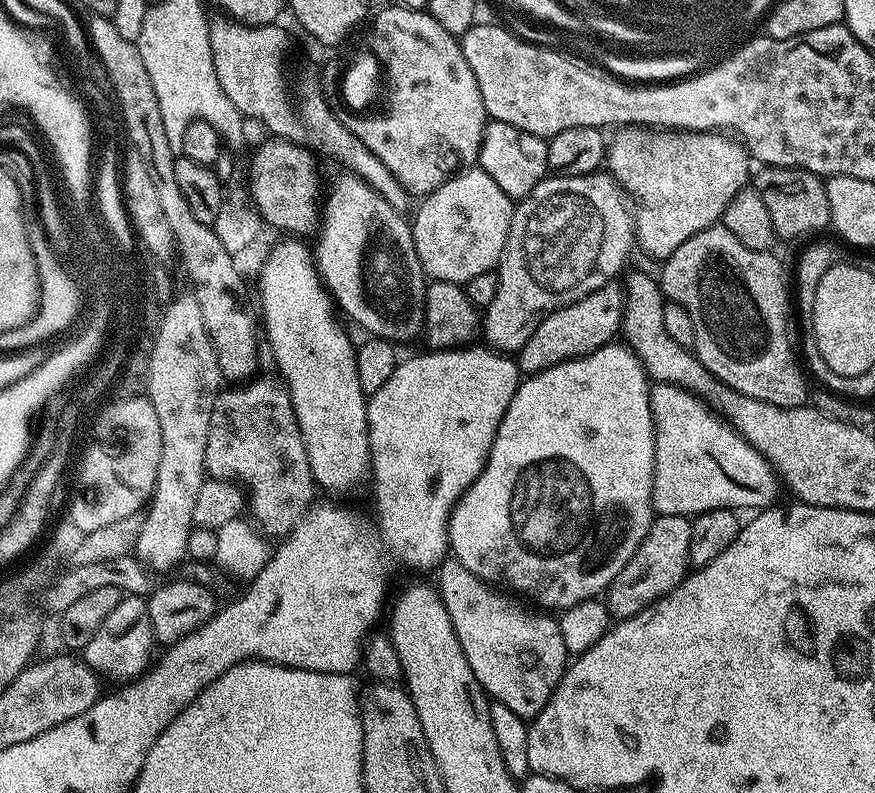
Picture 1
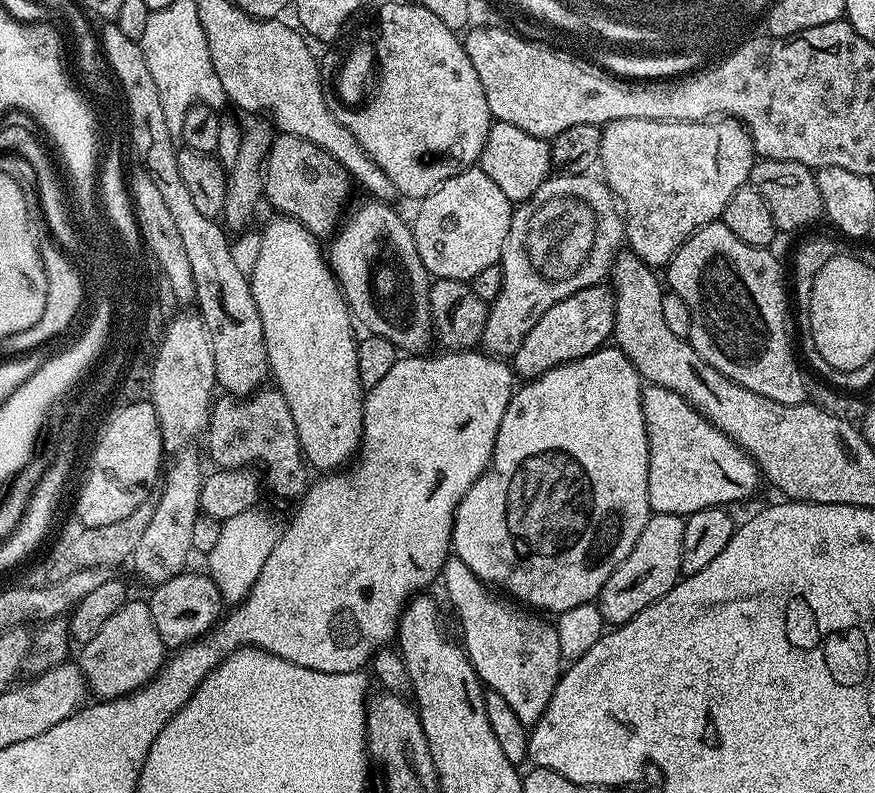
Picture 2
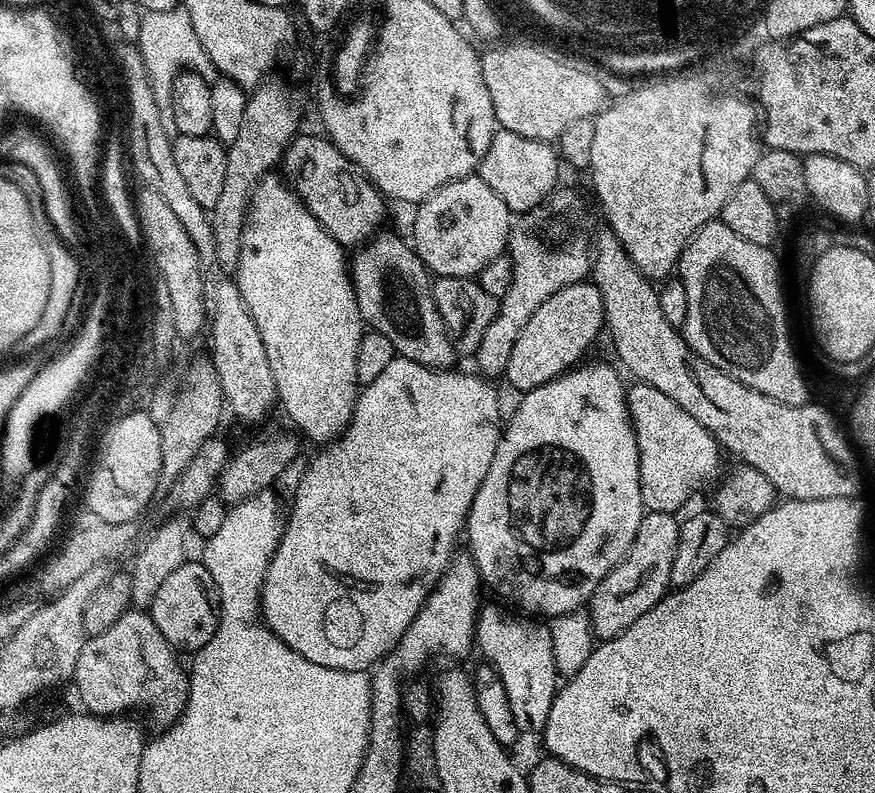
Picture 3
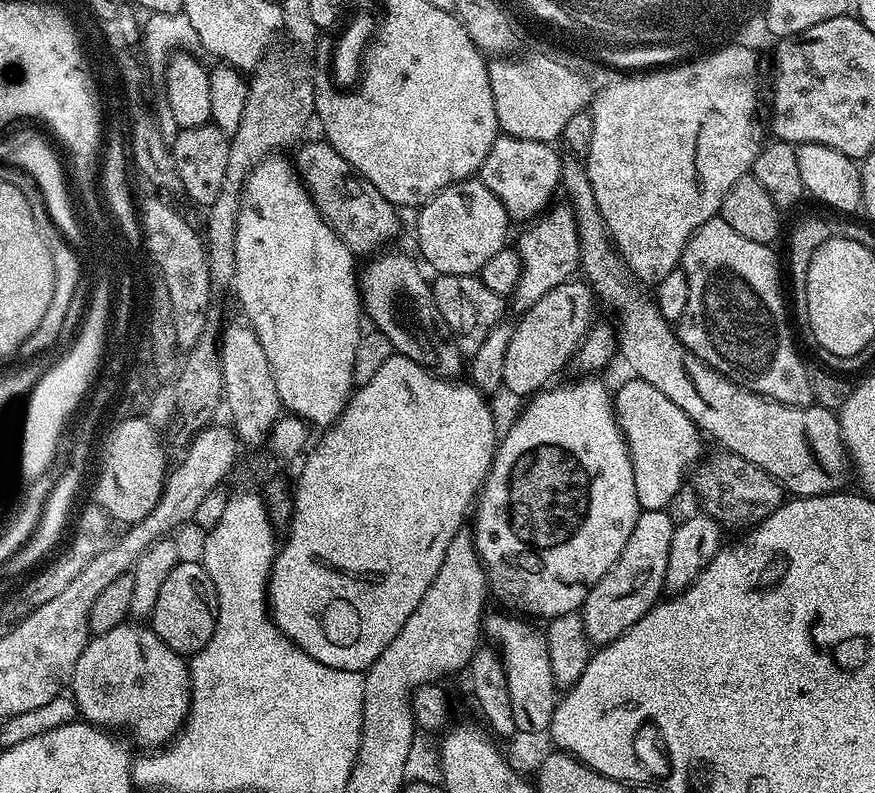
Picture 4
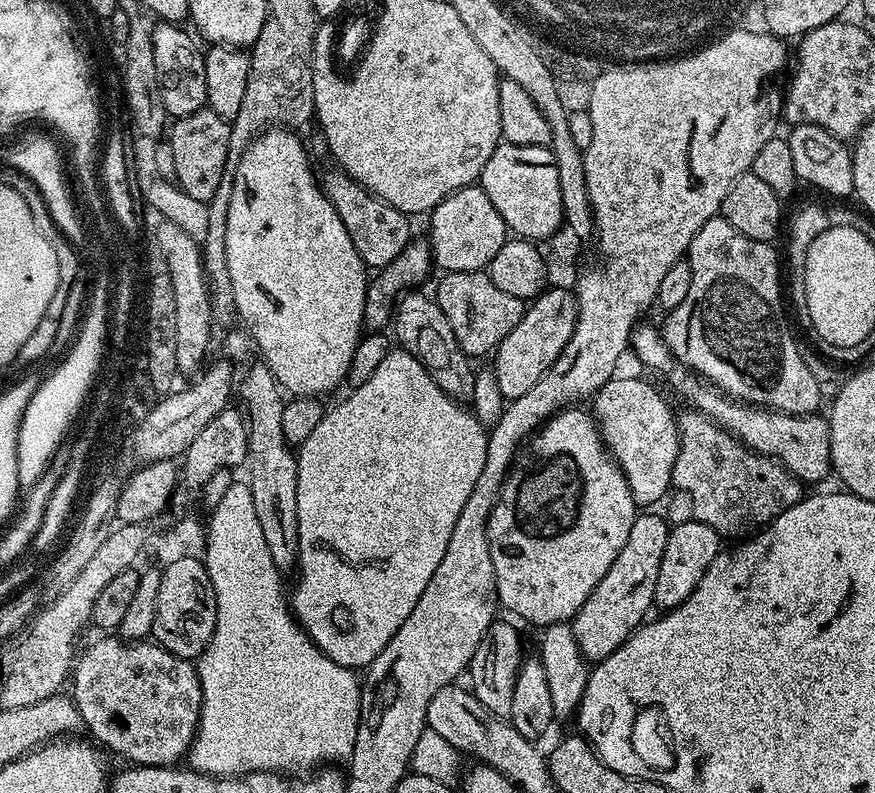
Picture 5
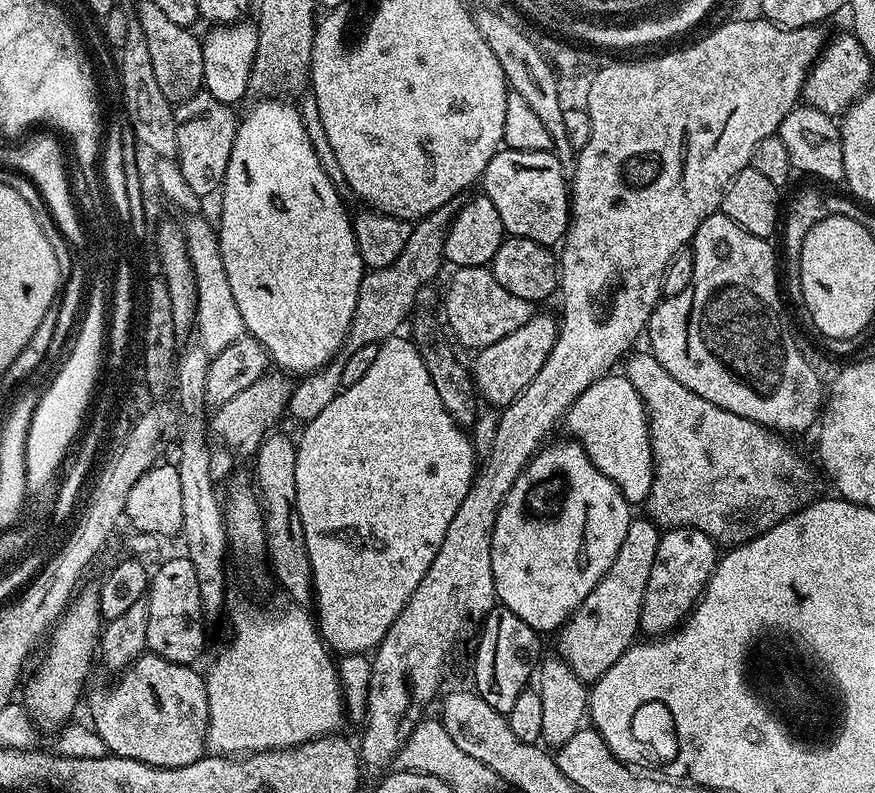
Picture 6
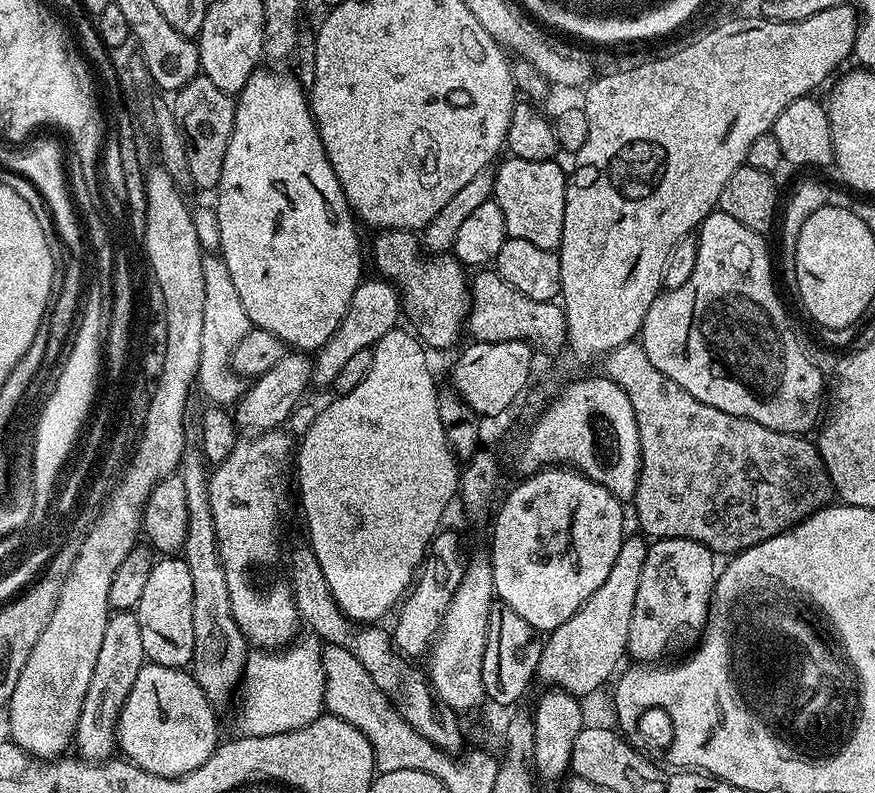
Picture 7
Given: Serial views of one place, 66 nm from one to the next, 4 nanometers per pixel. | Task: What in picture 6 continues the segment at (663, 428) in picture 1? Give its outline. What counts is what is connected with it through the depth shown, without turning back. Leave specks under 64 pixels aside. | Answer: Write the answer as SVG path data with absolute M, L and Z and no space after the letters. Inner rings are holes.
M609 374L595 380L569 406L562 421L573 441L582 445L590 462L620 488L629 505L643 505L652 489L652 443L648 433L648 412L627 376Z

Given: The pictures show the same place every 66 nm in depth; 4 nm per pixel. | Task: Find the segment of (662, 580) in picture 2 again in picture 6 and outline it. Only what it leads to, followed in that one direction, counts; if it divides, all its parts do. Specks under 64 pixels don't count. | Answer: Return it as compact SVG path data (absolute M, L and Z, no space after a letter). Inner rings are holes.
M633 519L632 525L626 530L626 538L622 538L622 546L618 546L618 554L608 573L600 579L598 586L594 586L594 590L590 590L590 594L586 594L582 606L578 606L578 610L574 610L572 617L565 622L563 628L559 629L558 654L574 670L574 674L578 674L580 680L595 682L598 678L602 678L602 674L606 674L606 670L610 670L610 666L614 666L614 662L618 662L618 658L622 658L622 654L626 654L626 650L637 643L640 632L640 607L646 594L650 569L654 567L654 554L658 554L661 535L661 529L651 520Z

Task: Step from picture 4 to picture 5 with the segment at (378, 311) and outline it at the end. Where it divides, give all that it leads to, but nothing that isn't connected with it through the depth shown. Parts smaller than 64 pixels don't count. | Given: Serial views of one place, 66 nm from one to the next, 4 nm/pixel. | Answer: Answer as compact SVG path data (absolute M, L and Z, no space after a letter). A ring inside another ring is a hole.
M420 290L405 292L395 305L390 324L393 329L396 327L395 343L422 362L430 378L434 378L434 382L451 400L471 401L477 369L472 368L473 361L462 350L462 346L458 346L458 338L454 338L454 330L450 330L446 314L442 314L431 295L423 296Z

